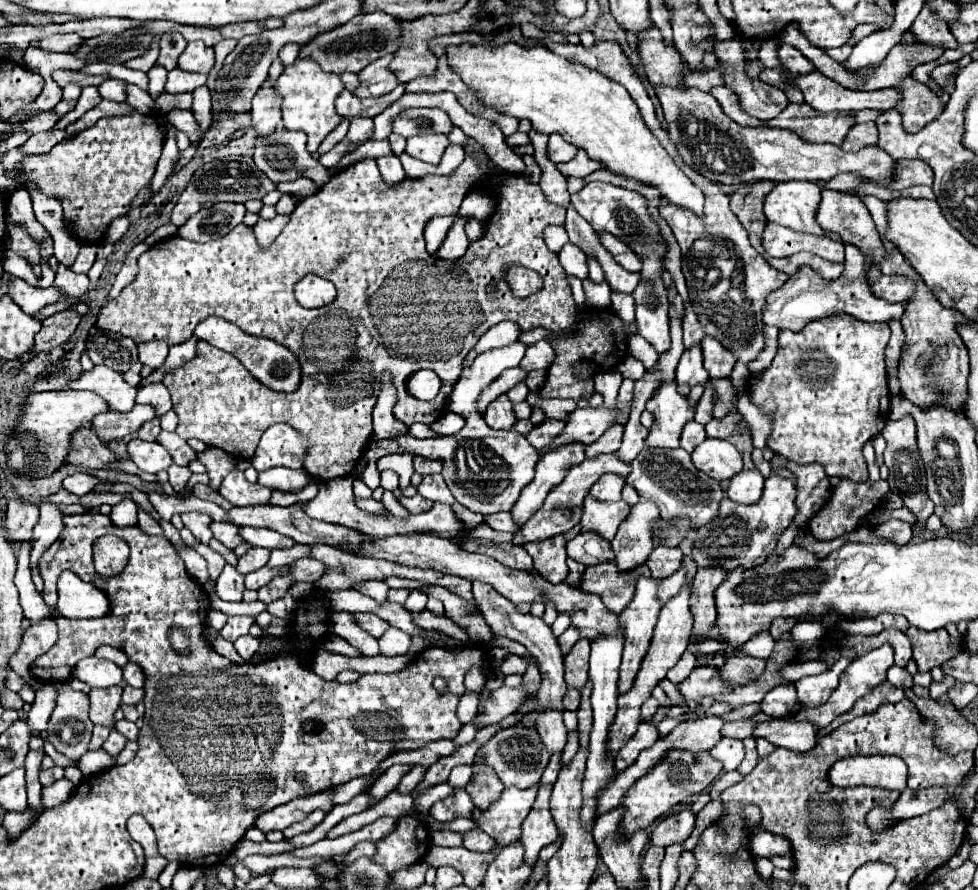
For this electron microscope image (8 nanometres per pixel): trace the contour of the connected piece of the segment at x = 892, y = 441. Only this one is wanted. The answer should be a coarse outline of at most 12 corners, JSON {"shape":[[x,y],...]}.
{"shape":[[911,417],[887,421],[883,453],[889,487],[925,529],[923,459]]}

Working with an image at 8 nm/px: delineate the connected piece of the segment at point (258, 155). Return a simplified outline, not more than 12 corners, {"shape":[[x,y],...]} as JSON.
{"shape":[[303,131],[263,137],[253,161],[273,181],[307,177],[317,187],[331,171],[305,149]]}

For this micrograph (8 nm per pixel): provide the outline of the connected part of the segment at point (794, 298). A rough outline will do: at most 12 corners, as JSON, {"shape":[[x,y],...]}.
{"shape":[[845,245],[845,269],[827,281],[811,267],[767,295],[763,323],[801,331],[849,313],[901,319],[905,303],[877,299],[865,257]]}

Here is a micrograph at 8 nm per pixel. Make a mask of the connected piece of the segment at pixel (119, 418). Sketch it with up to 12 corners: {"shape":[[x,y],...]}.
{"shape":[[151,405],[99,413],[91,429],[103,443],[135,433],[151,421]]}

